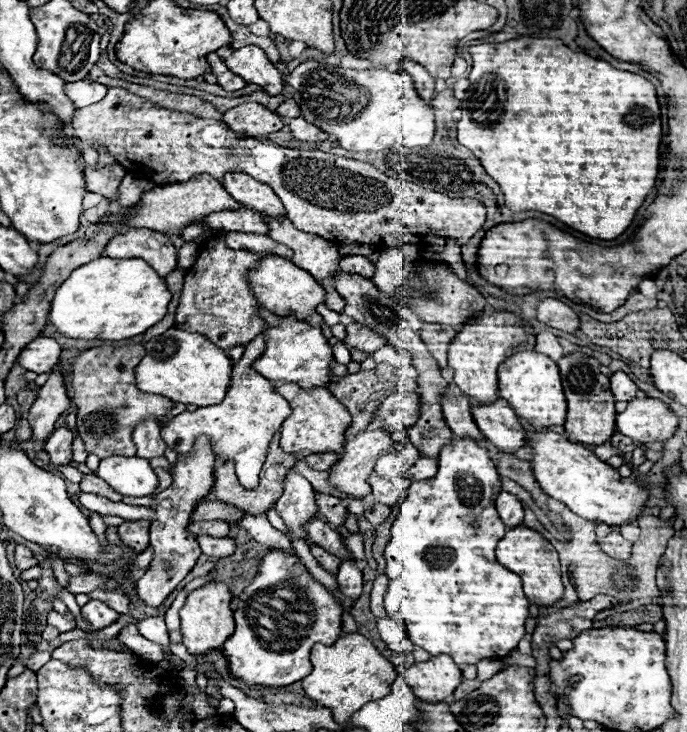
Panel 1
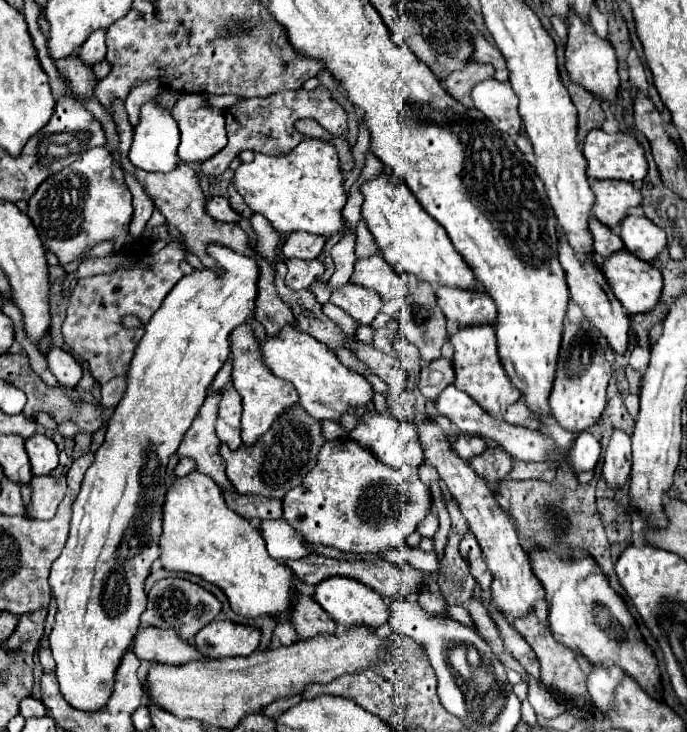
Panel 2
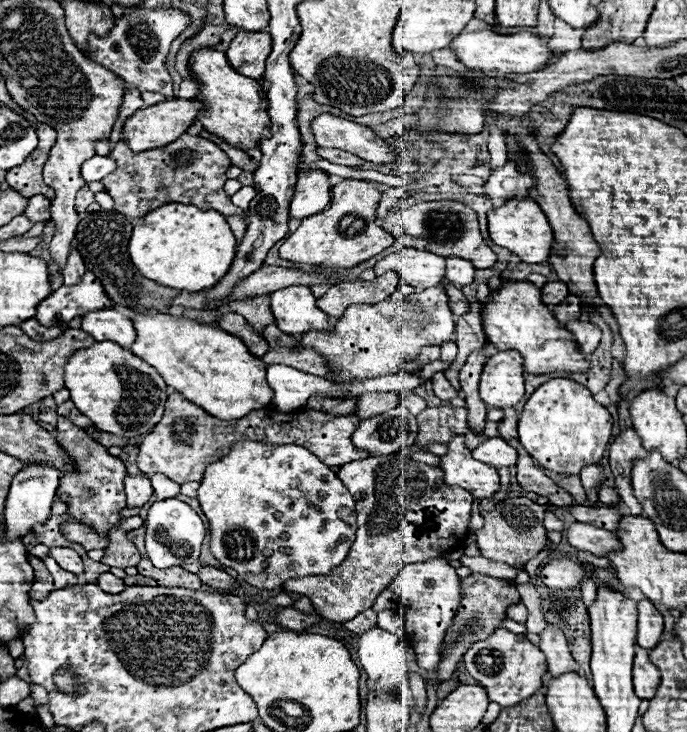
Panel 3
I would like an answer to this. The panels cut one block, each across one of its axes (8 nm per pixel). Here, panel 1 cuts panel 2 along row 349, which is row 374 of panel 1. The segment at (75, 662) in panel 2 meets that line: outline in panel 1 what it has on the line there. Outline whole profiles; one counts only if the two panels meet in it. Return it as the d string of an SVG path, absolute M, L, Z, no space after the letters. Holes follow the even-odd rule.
M168 328L164 334L146 342L144 348L148 354L136 368L136 382L142 392L160 394L172 402L196 406L212 406L224 400L226 388L230 384L232 360L224 350L208 342L204 334Z

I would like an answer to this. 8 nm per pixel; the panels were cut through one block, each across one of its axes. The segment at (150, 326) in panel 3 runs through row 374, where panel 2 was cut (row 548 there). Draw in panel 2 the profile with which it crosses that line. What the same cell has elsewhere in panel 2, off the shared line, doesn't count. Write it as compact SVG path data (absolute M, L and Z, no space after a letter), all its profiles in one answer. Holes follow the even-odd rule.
M202 472L178 478L166 494L160 562L166 570L188 572L218 586L232 610L246 618L270 616L278 620L294 606L296 584L292 570L268 556L258 528L230 510L220 486Z

